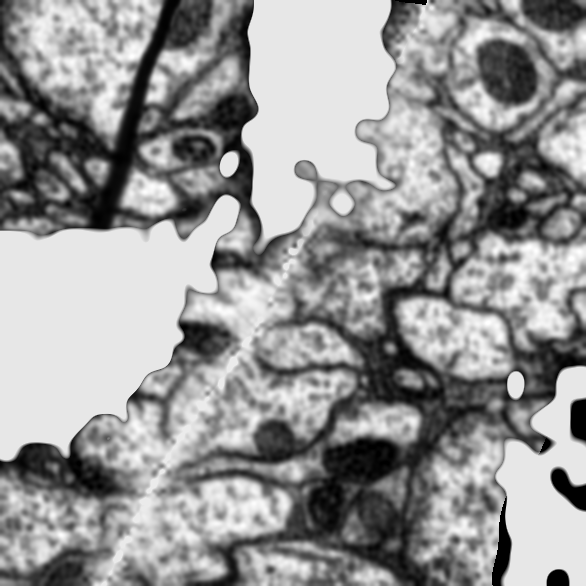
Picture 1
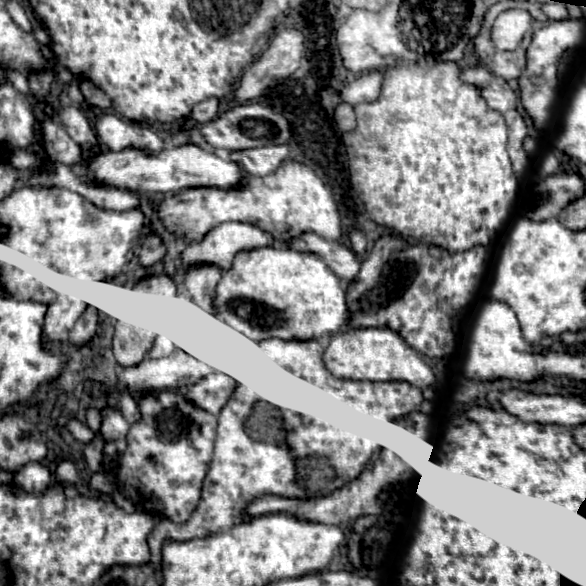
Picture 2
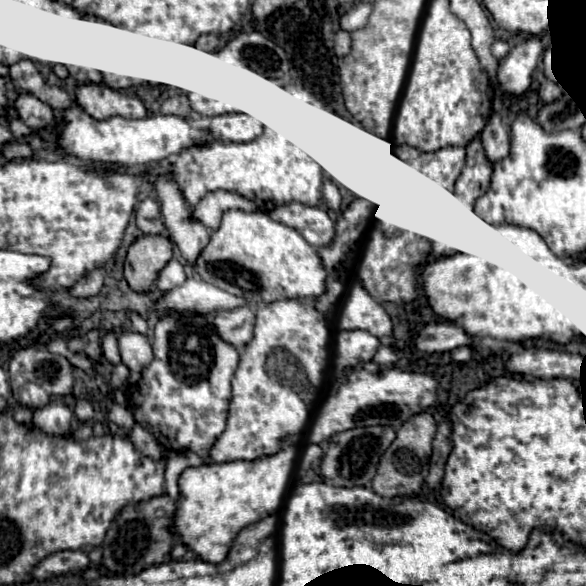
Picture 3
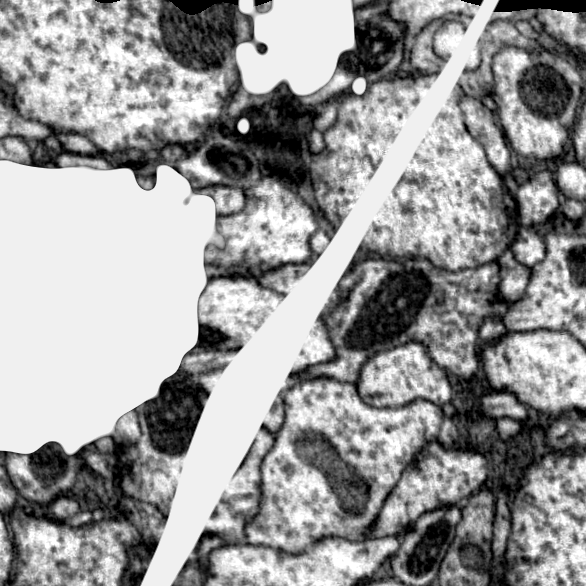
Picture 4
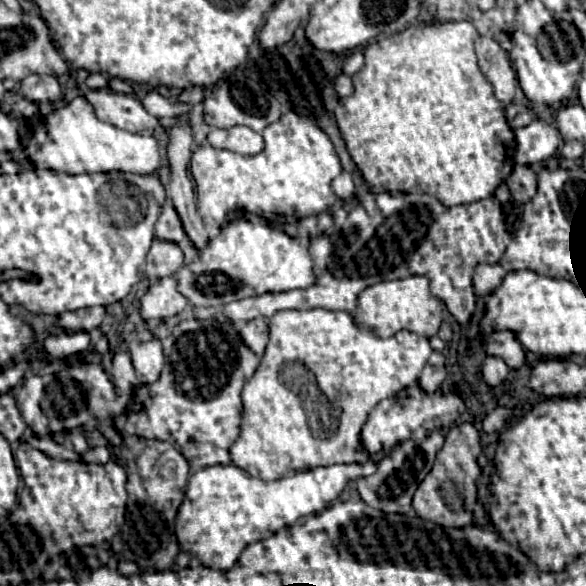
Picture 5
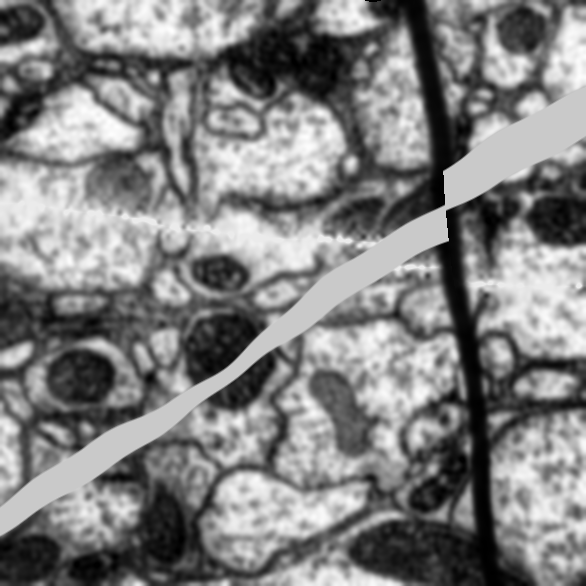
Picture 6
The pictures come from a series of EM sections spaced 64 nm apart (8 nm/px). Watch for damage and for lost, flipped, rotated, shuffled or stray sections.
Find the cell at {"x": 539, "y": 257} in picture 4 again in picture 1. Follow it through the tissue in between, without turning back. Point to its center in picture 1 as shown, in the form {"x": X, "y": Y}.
{"x": 460, "y": 250}

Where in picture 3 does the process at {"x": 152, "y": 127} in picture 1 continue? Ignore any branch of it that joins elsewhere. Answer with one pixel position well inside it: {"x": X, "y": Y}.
{"x": 206, "y": 44}

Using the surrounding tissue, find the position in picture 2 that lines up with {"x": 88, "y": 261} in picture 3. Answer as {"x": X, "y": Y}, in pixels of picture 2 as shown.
{"x": 80, "y": 316}

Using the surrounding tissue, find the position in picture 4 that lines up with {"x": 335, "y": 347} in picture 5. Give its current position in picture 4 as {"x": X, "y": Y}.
{"x": 353, "y": 419}

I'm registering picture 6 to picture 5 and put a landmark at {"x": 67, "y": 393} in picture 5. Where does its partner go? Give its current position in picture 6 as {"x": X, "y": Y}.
{"x": 79, "y": 372}

